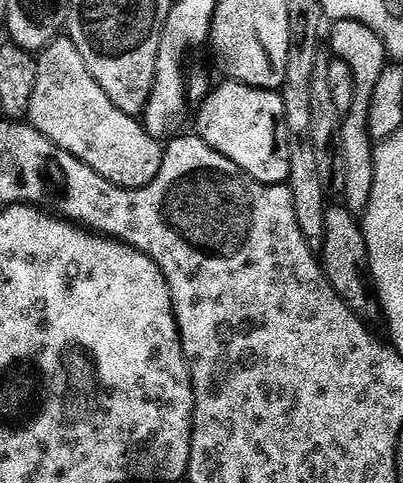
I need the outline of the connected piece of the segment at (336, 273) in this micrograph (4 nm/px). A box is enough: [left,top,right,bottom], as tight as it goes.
[322,207,382,322]

